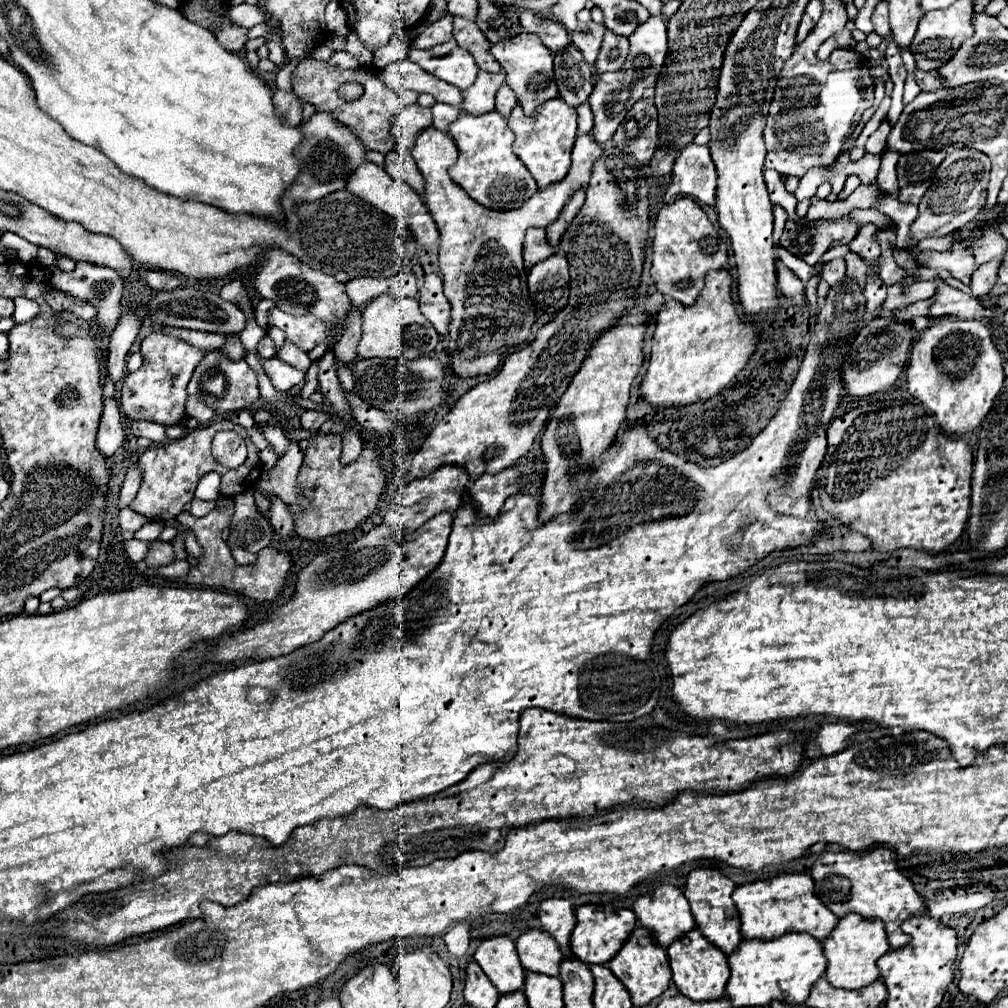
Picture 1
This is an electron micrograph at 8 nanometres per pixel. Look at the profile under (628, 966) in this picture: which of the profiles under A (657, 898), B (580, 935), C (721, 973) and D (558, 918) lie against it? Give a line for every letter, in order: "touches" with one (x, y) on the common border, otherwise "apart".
A: touches (652, 935)
B: touches (623, 943)
C: touches (669, 965)
D: apart

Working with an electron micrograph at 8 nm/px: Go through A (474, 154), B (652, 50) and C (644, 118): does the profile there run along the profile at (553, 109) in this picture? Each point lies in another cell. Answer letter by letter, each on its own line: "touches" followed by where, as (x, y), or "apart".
A: touches (523, 163)
B: touches (592, 116)
C: apart

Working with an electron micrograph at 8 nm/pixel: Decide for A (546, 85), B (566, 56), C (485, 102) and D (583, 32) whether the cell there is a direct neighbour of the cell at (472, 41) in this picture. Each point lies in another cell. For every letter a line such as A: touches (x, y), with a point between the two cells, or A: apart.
A: touches (494, 58)
B: apart
C: touches (490, 72)
D: apart

